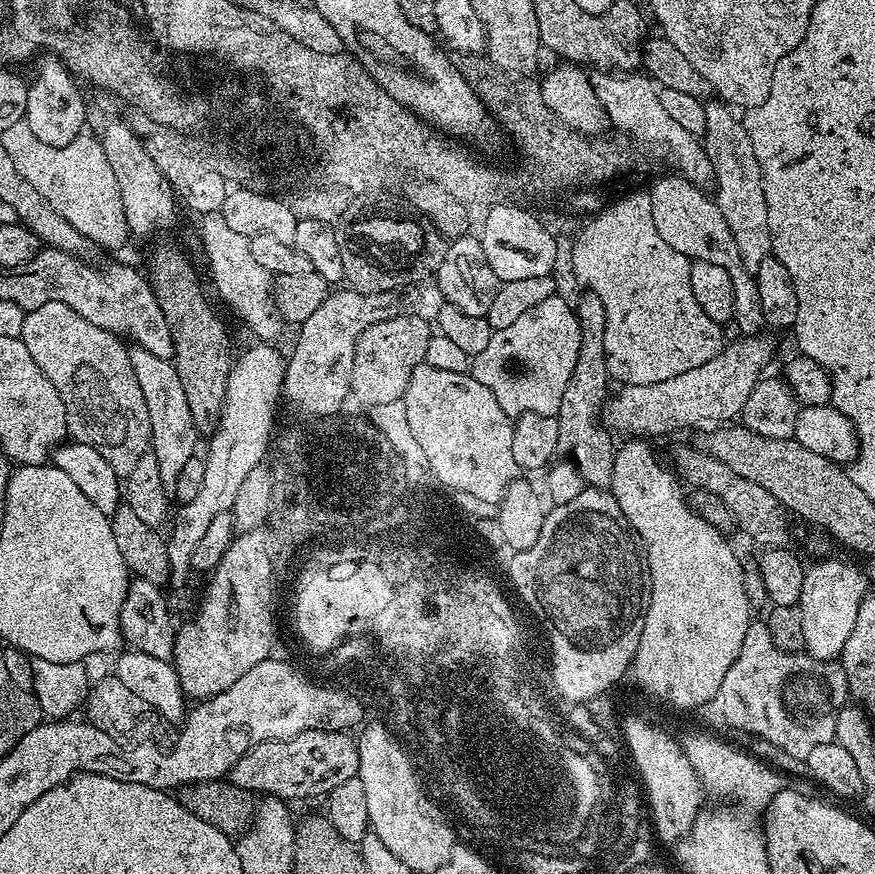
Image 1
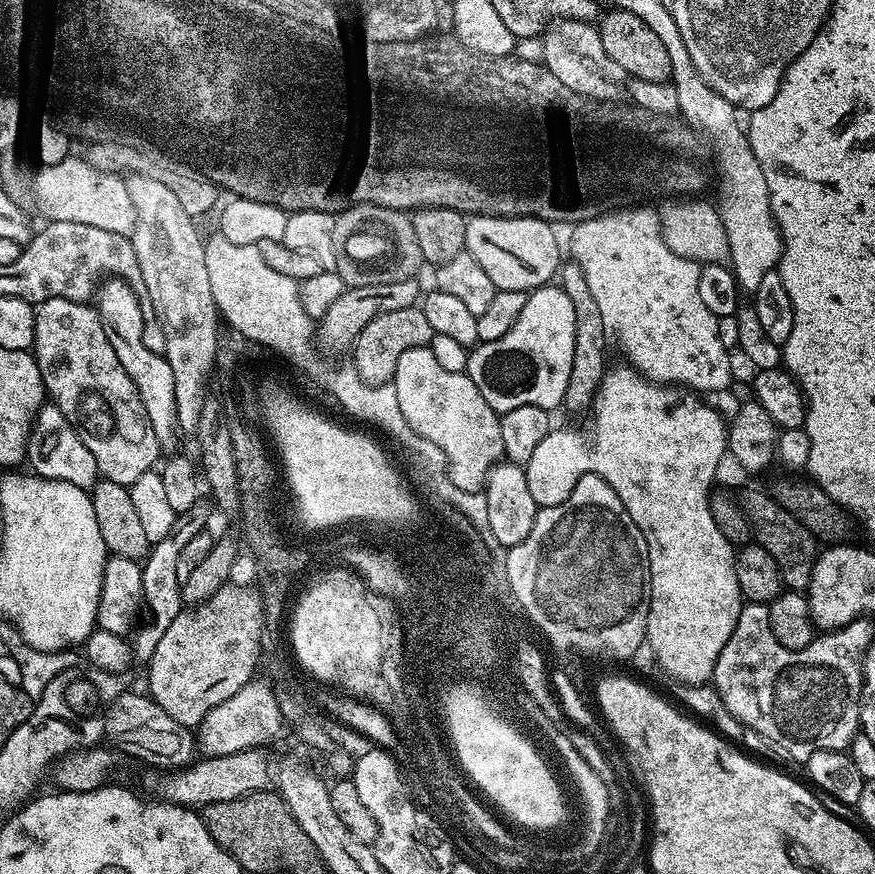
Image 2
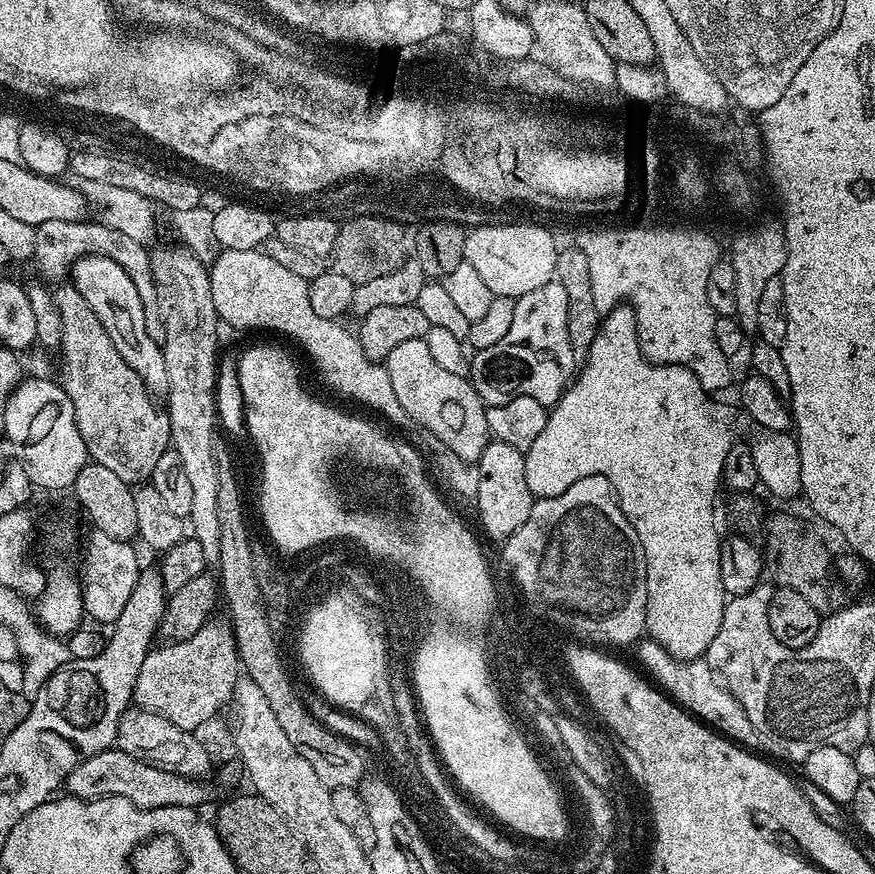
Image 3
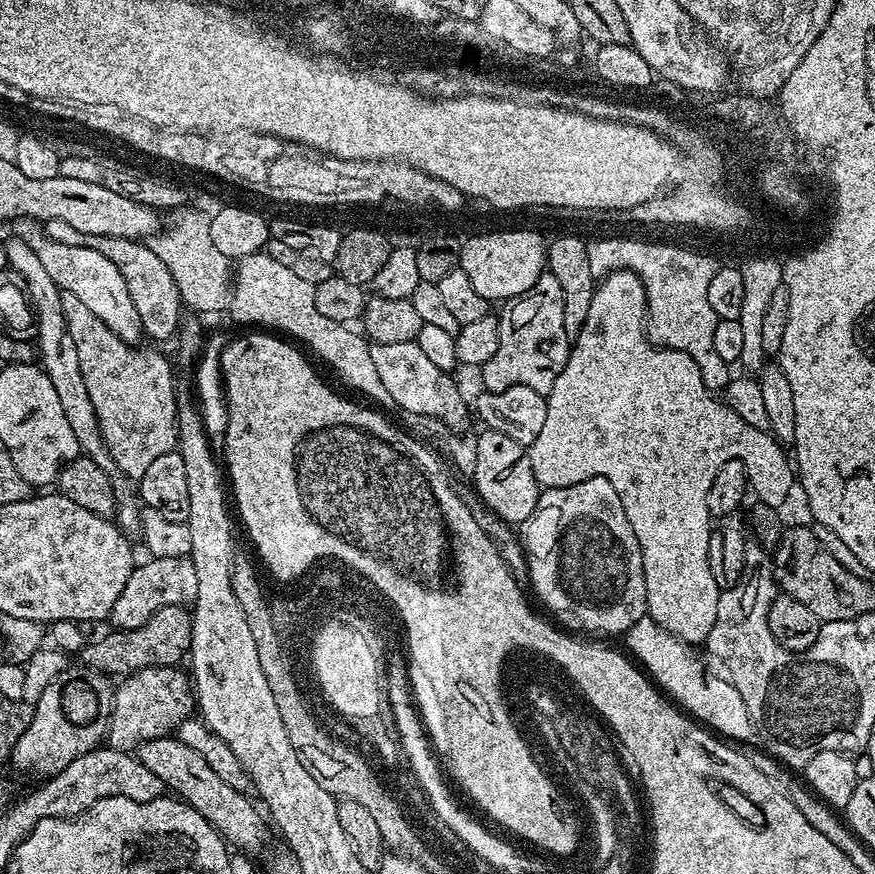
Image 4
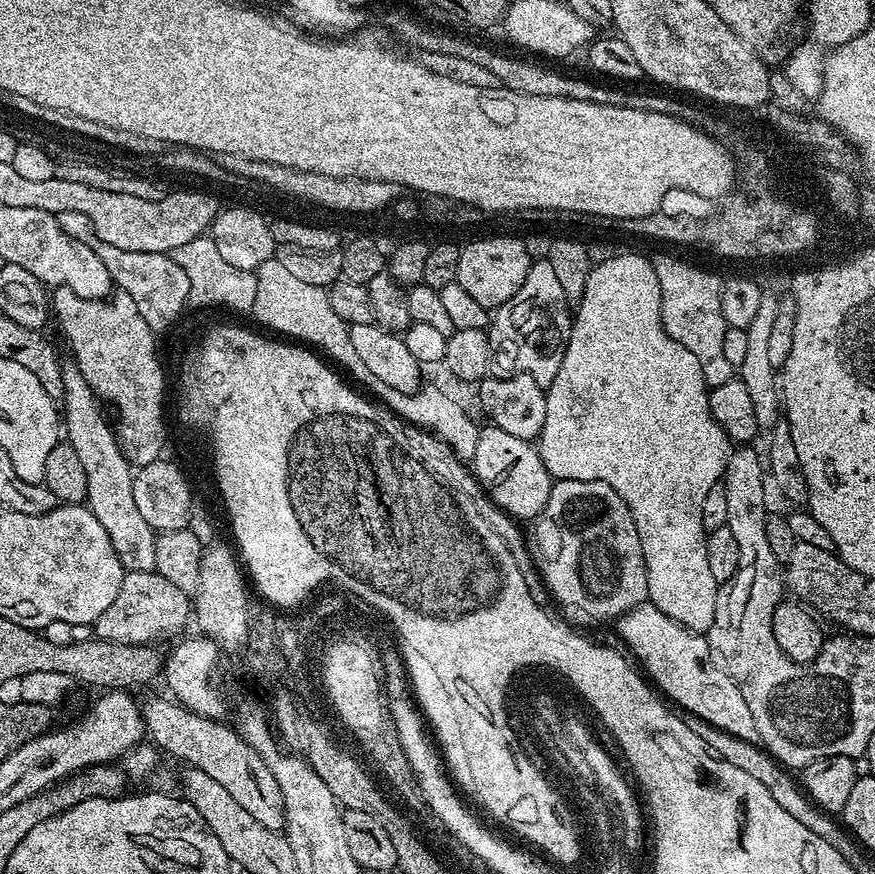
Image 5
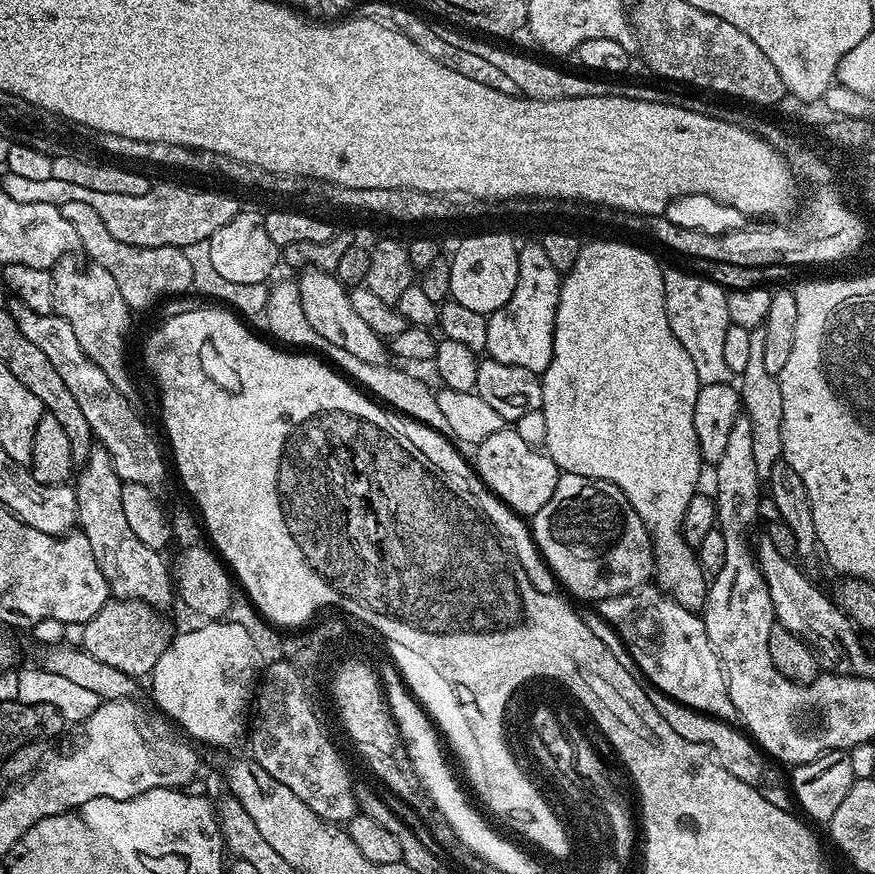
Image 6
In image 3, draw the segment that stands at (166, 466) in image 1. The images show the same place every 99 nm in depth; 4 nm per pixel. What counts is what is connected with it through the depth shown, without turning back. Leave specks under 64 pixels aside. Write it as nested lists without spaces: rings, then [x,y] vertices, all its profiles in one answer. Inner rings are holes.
[[[84,256],[76,261],[70,269],[70,284],[86,298],[86,306],[94,310],[98,322],[102,322],[102,330],[110,334],[110,342],[114,342],[114,350],[126,358],[126,366],[134,370],[142,378],[148,391],[153,394],[164,394],[168,391],[168,375],[166,374],[166,358],[161,345],[146,334],[146,314],[142,310],[142,298],[138,298],[138,289],[134,281],[118,262],[105,256]]]

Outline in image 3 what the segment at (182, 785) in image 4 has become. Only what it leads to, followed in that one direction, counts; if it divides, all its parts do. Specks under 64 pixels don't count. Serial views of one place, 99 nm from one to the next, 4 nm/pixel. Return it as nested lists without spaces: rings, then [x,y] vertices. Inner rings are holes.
[[[129,706],[120,715],[115,747],[134,758],[145,760],[147,764],[156,764],[174,774],[204,778],[212,768],[212,760],[208,757],[207,746],[198,737],[196,732],[187,732],[185,728],[174,726],[174,722],[170,722],[165,716],[159,716],[156,712],[139,706]]]

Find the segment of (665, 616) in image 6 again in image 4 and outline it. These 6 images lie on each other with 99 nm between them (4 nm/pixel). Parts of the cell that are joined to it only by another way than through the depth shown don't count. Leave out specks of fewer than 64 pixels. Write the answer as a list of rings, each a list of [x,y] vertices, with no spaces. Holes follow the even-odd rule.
[[[651,618],[634,622],[634,626],[630,626],[626,634],[626,640],[631,659],[651,677],[661,693],[675,701],[689,717],[695,718],[701,725],[707,726],[713,733],[729,741],[741,740],[742,743],[748,744],[752,736],[754,740],[752,719],[746,710],[746,702],[742,702],[742,694],[738,694],[738,690],[734,690],[734,686],[729,684],[727,679],[708,677],[695,647],[671,636]]]

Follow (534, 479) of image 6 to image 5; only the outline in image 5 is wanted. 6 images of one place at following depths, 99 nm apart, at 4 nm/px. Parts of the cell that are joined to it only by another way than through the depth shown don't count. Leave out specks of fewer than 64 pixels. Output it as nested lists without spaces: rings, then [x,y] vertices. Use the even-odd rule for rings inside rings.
[[[481,427],[470,467],[497,508],[517,521],[535,521],[550,498],[554,481],[542,462],[539,447],[531,440],[514,438],[514,434],[506,434],[501,428]]]

